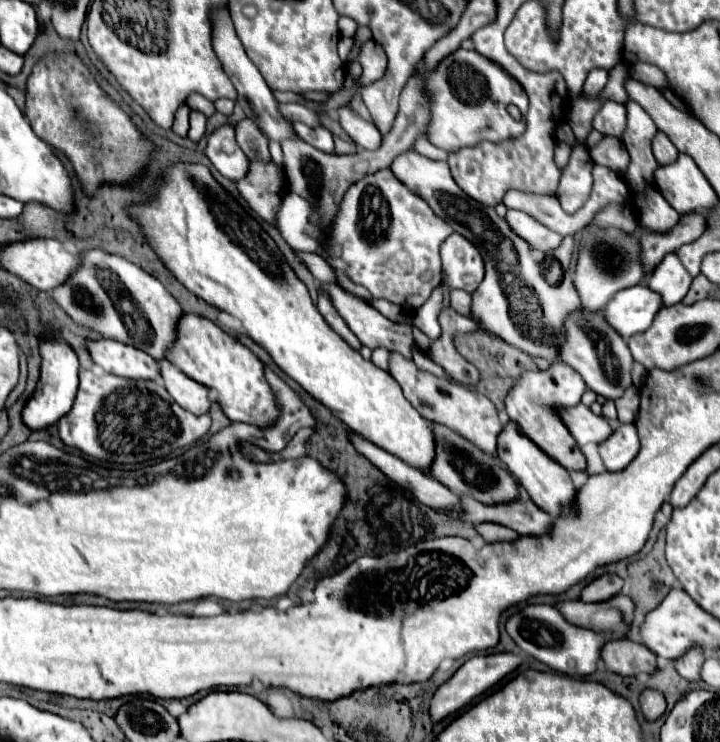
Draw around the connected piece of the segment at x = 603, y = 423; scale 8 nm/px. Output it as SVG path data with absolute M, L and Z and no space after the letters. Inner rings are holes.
M576 405L570 409L562 409L562 419L570 433L574 435L578 445L586 443L602 443L610 437L612 427L602 415L594 415L586 405Z

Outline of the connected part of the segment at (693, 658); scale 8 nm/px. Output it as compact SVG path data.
M692 647L686 655L683 655L676 660L676 671L680 676L689 680L691 683L696 683L700 680L700 661L704 661L702 649L699 647Z

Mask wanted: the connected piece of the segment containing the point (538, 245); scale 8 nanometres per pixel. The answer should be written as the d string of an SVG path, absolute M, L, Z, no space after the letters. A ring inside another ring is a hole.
M510 209L506 213L506 221L510 225L510 229L522 237L528 245L532 245L534 249L540 249L542 253L554 251L560 247L562 237L554 231L550 231L548 227L544 227L542 223L538 223L534 217L522 213L522 211L514 211Z

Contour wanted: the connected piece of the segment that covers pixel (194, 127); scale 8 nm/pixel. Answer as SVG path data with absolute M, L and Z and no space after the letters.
M192 111L190 113L190 131L188 131L188 137L192 141L198 141L206 131L206 117L200 113L200 111Z

